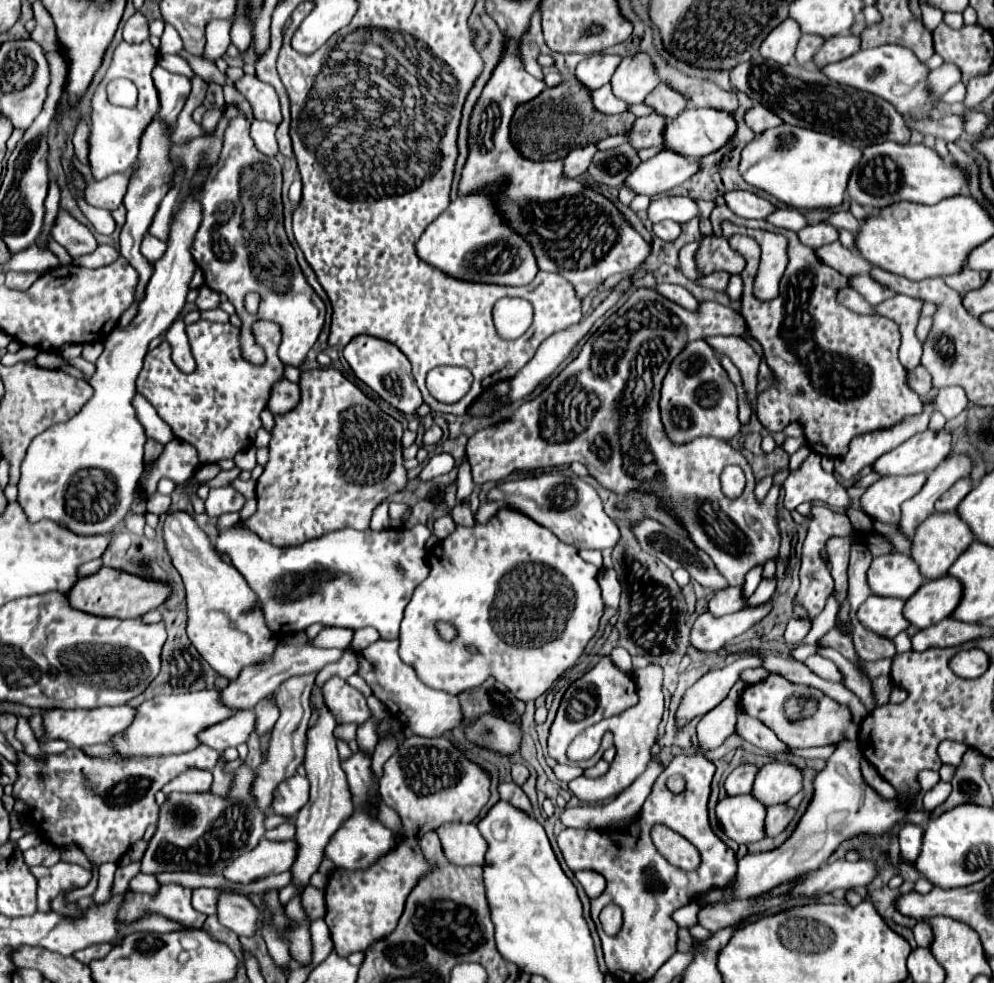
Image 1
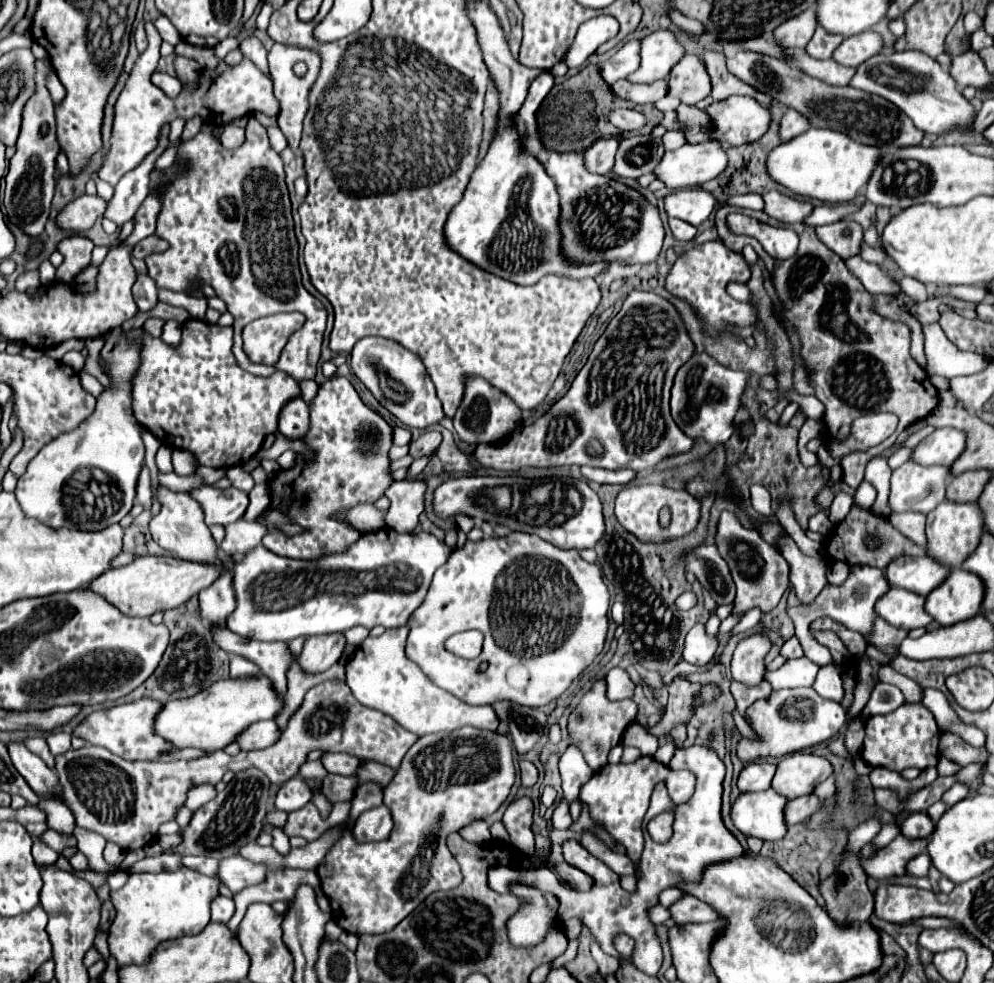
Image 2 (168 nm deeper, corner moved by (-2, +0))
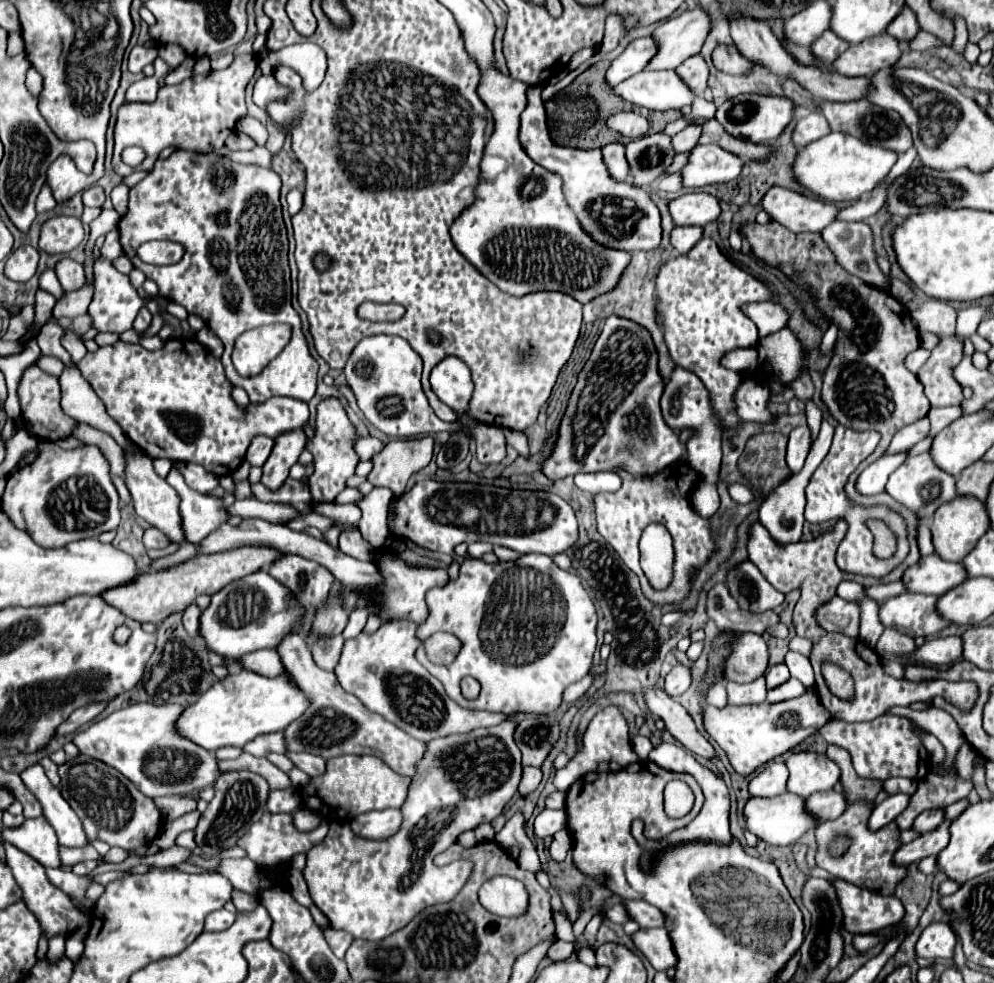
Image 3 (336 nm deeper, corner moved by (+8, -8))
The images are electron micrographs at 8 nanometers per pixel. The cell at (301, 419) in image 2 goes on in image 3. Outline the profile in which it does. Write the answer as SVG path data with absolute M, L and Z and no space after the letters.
M301 429L285 431L279 437L275 437L273 451L263 465L263 477L261 477L261 483L267 489L277 491L283 485L283 481L289 475L291 465L297 463L299 455L305 447L305 441L307 441L307 437Z

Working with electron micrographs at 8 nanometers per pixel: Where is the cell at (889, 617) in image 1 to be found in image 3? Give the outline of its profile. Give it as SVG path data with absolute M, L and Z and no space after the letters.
M901 593L897 597L889 597L879 603L879 621L883 627L897 629L911 637L927 637L949 623L945 623L935 611L937 597L917 595L917 593Z

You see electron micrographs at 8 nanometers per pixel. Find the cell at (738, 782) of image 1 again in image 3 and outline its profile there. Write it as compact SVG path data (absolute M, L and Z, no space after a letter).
M769 763L759 775L755 775L747 789L751 797L775 797L785 793L785 781L789 773L785 763Z

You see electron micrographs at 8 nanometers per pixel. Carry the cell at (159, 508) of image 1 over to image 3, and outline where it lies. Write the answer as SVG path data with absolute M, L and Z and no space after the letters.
M149 527L143 535L143 543L147 549L163 549L169 545L169 541L165 539L165 535L161 535L155 527Z

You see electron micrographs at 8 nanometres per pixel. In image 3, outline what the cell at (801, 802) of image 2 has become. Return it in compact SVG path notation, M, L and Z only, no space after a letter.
M835 791L813 793L811 797L805 799L805 811L813 819L817 819L817 825L821 825L829 819L837 819L845 809L847 809L845 797Z

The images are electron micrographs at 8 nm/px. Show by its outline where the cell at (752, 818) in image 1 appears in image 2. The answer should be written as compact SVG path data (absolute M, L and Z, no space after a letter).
M773 789L761 793L743 793L731 805L731 819L747 837L777 841L787 833L787 823L783 819L785 805L787 797Z

